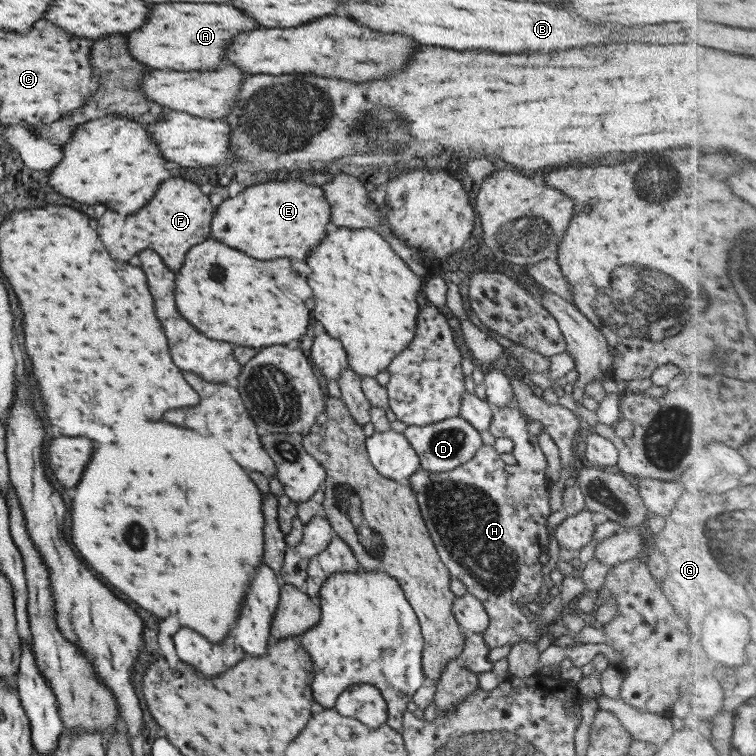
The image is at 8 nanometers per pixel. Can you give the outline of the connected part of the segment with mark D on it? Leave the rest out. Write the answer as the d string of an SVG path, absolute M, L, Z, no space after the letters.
M460 416L446 418L446 420L429 425L408 425L403 435L417 452L421 468L434 472L451 471L468 462L474 458L484 440L480 436L480 432Z

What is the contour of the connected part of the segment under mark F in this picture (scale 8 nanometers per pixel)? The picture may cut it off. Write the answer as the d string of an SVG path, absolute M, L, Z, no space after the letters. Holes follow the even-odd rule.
M182 178L164 180L164 184L160 184L160 188L156 190L152 202L148 202L148 206L144 206L138 214L128 216L128 220L134 220L134 228L130 228L122 238L112 240L114 248L108 246L108 252L114 254L116 260L128 260L134 254L138 254L140 250L150 248L162 256L164 264L172 272L178 272L184 264L184 256L188 250L192 246L212 238L210 220L214 216L214 210L216 208L210 204L208 196L202 194L194 182L188 182ZM138 220L144 220L150 224L150 228L148 228L148 232L144 232L144 236L142 236L142 228L136 224Z

